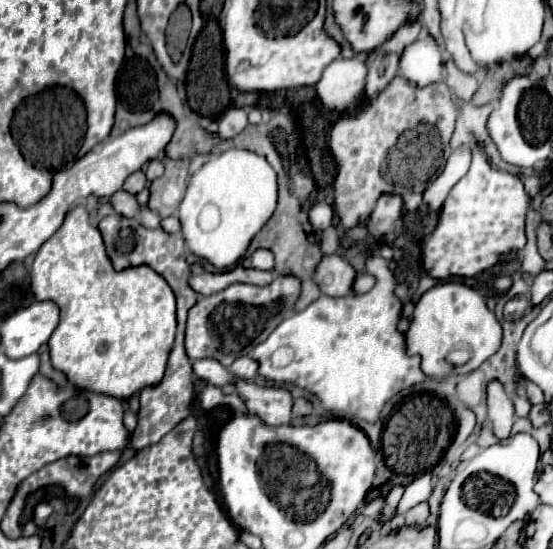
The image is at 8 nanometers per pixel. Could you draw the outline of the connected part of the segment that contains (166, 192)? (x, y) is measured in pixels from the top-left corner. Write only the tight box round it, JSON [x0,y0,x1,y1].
[149,158,189,218]

